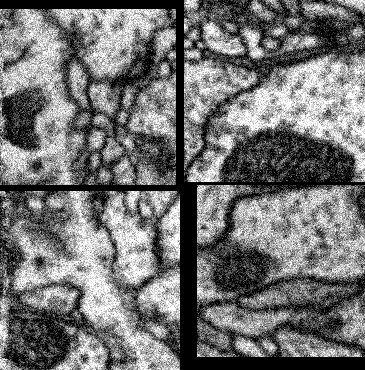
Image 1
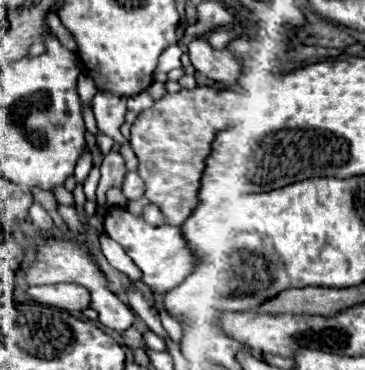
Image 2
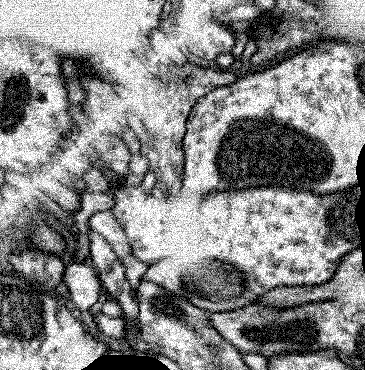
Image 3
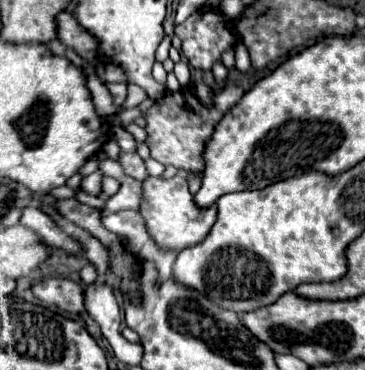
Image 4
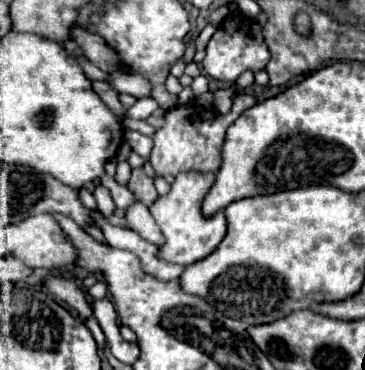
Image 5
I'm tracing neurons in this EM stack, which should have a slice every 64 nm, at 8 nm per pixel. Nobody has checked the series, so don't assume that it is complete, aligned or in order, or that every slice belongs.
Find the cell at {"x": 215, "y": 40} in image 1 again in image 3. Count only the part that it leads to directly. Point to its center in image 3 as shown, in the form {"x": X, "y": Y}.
{"x": 204, "y": 38}

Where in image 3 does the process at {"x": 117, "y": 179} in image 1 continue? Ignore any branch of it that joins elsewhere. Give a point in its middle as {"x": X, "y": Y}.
{"x": 138, "y": 165}

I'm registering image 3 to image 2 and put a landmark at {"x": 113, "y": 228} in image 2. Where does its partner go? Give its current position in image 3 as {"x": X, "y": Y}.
{"x": 106, "y": 200}

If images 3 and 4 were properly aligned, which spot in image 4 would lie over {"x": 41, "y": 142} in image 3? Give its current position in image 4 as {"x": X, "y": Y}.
{"x": 64, "y": 155}

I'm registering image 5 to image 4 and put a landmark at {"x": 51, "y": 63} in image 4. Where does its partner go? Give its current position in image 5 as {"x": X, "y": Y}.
{"x": 57, "y": 64}

